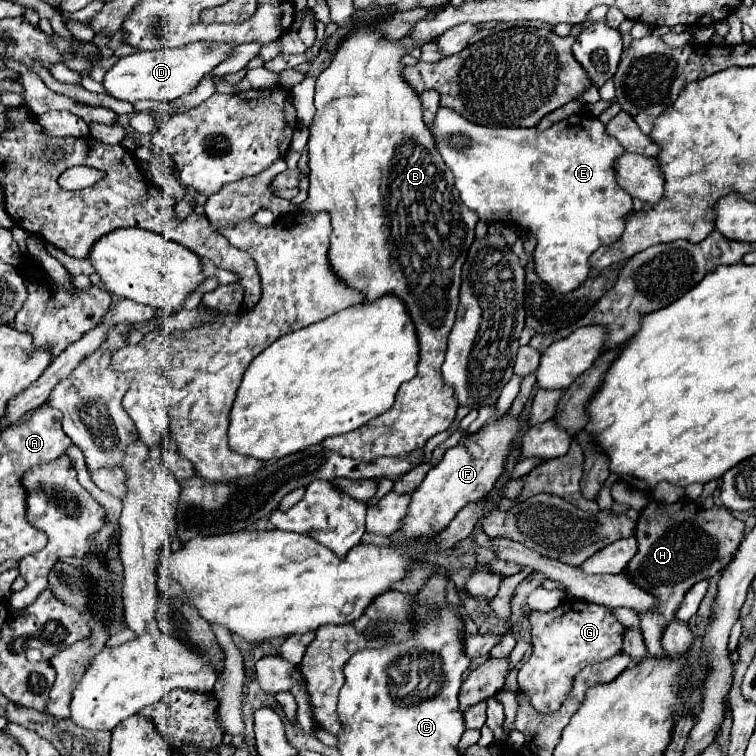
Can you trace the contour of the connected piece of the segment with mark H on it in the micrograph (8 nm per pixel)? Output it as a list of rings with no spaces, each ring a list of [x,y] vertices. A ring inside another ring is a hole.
[[[683,497],[671,505],[651,501],[637,519],[635,539],[637,553],[623,571],[637,587],[657,599],[657,605],[651,611],[639,613],[639,621],[649,655],[665,657],[663,649],[659,647],[659,635],[663,633],[663,627],[675,619],[675,611],[683,595],[697,581],[709,579],[727,567],[743,539],[743,523],[725,507],[715,505],[711,509],[703,509],[689,497]]]

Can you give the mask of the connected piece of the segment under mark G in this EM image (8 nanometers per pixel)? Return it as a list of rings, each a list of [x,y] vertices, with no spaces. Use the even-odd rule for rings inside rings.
[[[565,599],[549,613],[531,611],[529,615],[533,653],[517,673],[519,691],[529,699],[531,707],[539,713],[555,713],[567,699],[575,675],[599,661],[609,659],[621,651],[623,625],[613,617],[611,609],[579,599]]]

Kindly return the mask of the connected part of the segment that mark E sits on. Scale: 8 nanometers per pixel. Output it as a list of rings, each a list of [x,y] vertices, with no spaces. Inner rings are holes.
[[[441,107],[429,129],[435,135],[443,161],[453,171],[461,201],[485,223],[511,223],[531,231],[537,239],[533,251],[533,257],[537,255],[537,275],[555,291],[567,293],[579,287],[591,271],[589,257],[593,251],[601,245],[615,243],[623,235],[627,215],[633,211],[633,199],[615,179],[615,161],[625,149],[605,131],[605,125],[597,117],[571,115],[541,131],[537,127],[483,127]]]

